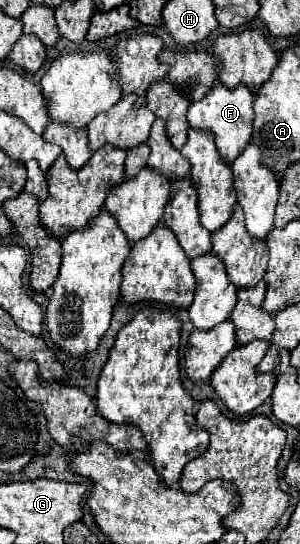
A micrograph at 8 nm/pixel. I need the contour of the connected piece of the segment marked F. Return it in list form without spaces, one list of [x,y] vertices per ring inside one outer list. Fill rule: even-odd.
[[[215,81],[211,91],[203,99],[191,103],[189,113],[187,113],[189,125],[195,127],[195,129],[209,129],[209,131],[213,131],[215,133],[215,145],[217,145],[221,157],[227,163],[233,163],[233,159],[241,155],[243,147],[247,147],[247,143],[251,139],[253,121],[255,121],[253,99],[255,97],[253,97],[251,89],[247,89],[245,83],[239,83],[235,89],[227,89],[223,83]]]

